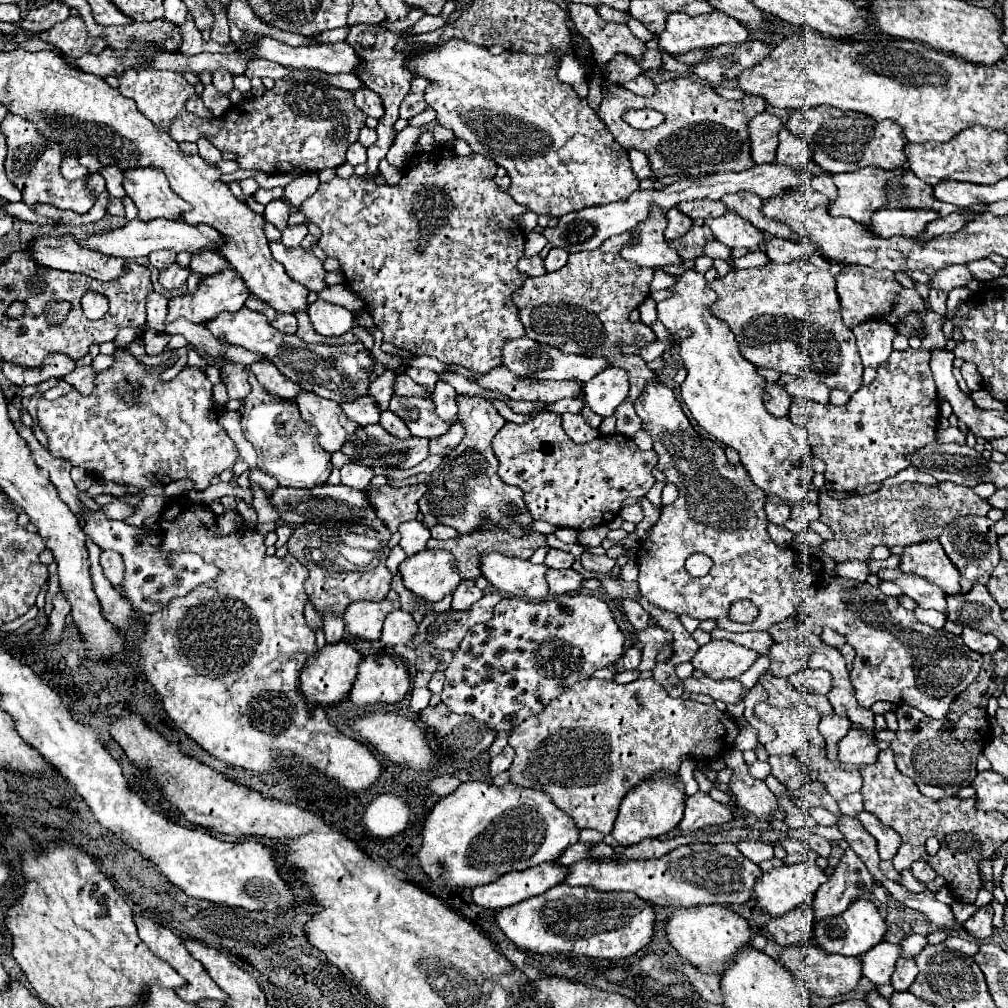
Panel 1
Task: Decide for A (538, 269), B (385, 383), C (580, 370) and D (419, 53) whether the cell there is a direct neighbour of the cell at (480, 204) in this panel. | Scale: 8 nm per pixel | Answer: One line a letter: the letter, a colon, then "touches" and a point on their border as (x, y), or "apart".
A: touches (520, 270)
B: apart
C: touches (504, 344)
D: touches (516, 200)

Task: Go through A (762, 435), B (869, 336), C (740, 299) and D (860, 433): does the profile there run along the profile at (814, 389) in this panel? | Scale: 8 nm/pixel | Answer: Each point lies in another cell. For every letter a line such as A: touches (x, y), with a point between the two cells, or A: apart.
A: apart
B: apart
C: touches (821, 382)
D: touches (810, 399)

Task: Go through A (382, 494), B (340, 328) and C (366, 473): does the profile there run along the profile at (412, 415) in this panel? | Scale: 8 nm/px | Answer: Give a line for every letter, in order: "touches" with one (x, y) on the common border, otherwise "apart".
A: apart
B: apart
C: apart

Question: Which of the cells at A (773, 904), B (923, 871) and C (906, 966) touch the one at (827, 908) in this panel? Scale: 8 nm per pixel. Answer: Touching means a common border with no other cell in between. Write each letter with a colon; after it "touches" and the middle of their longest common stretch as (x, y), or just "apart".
A: touches (818, 888)
B: apart
C: apart

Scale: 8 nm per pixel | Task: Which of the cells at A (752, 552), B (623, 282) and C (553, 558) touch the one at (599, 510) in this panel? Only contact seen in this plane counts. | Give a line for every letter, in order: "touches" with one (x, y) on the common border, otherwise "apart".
A: touches (657, 457)
B: touches (624, 434)
C: apart

